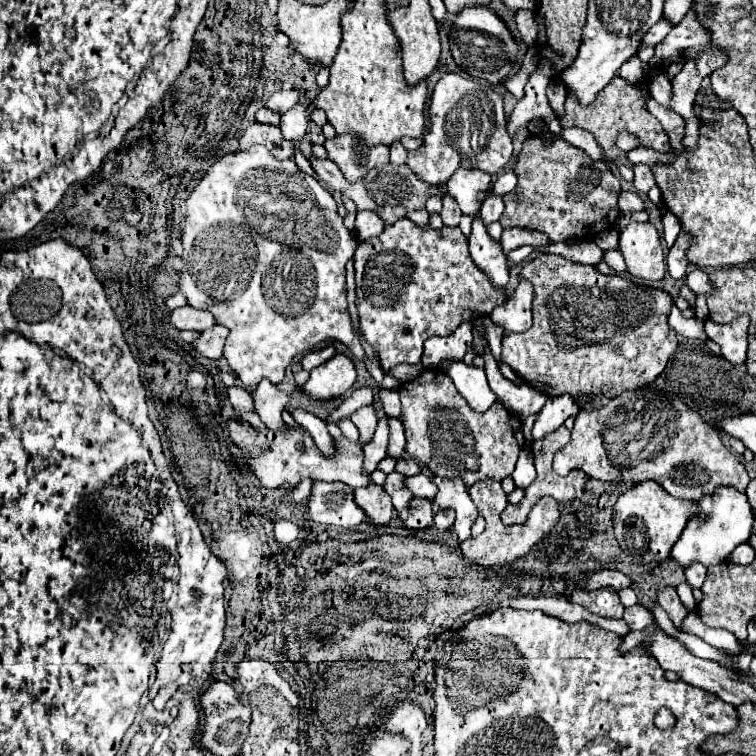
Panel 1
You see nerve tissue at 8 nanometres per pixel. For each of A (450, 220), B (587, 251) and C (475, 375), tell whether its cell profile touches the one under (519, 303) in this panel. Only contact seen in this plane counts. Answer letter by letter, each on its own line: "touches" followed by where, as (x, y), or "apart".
A: apart
B: apart
C: apart

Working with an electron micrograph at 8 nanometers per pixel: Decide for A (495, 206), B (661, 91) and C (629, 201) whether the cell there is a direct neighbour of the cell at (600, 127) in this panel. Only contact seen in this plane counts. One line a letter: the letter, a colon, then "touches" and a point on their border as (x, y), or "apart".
A: apart
B: touches (648, 87)
C: apart

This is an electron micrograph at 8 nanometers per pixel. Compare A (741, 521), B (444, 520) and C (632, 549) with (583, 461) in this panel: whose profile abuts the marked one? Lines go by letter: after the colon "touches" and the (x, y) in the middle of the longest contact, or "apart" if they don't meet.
A: touches (718, 488)
B: apart
C: touches (665, 490)

